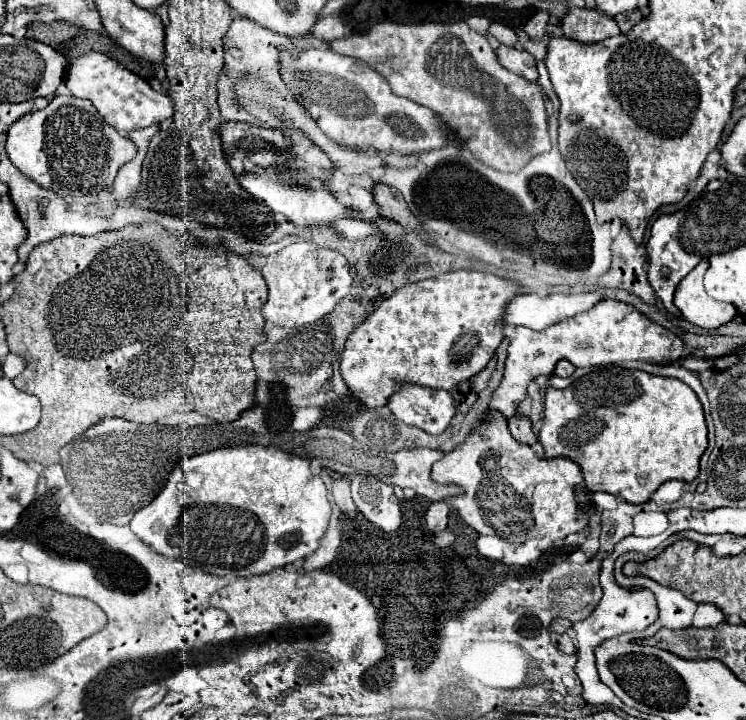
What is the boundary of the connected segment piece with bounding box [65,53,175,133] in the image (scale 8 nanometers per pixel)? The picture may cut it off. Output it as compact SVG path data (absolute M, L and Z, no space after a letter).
M87 53L77 59L71 59L65 75L65 85L75 97L89 99L107 119L107 123L111 123L111 127L123 133L149 127L151 123L161 123L163 119L175 115L173 97L155 91L145 79L137 77L115 59L109 59L101 53Z

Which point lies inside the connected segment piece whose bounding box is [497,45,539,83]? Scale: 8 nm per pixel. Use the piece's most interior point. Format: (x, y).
(519, 61)

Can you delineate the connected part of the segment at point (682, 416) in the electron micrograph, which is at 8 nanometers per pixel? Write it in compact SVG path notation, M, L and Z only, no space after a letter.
M617 365L593 369L565 391L549 387L545 393L543 413L539 443L543 445L545 455L549 459L569 457L581 467L589 491L605 491L629 503L647 503L657 487L669 479L695 481L699 475L699 459L707 449L703 407L691 387L679 379L653 377Z

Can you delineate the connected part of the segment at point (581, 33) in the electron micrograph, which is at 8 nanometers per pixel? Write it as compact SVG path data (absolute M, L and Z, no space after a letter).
M571 7L561 19L561 29L565 37L571 37L583 43L597 43L621 33L613 17L587 7L583 9Z

